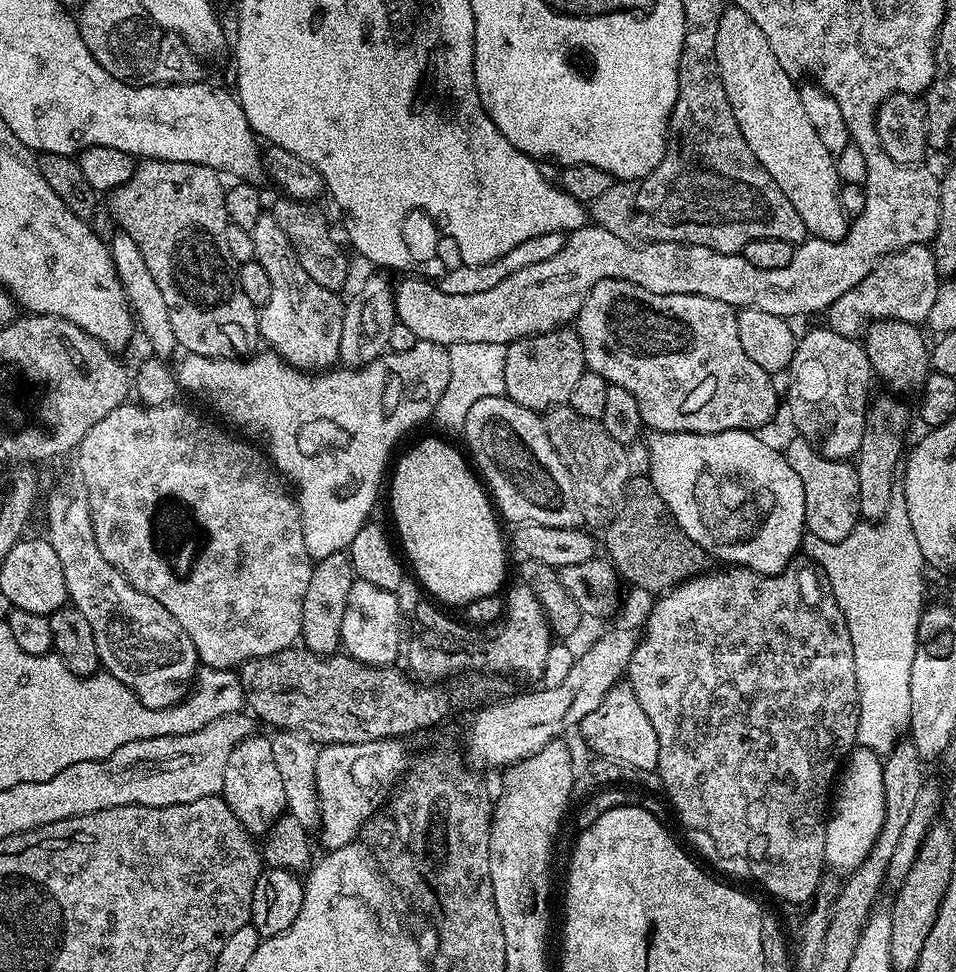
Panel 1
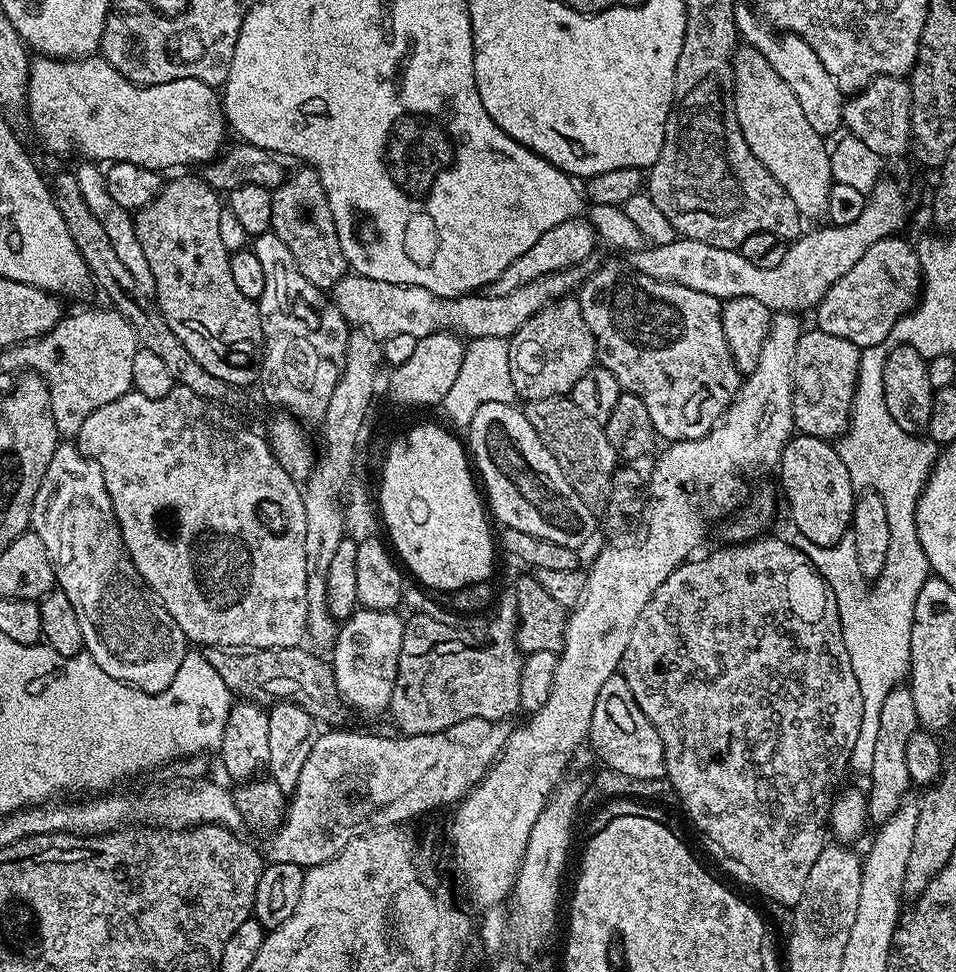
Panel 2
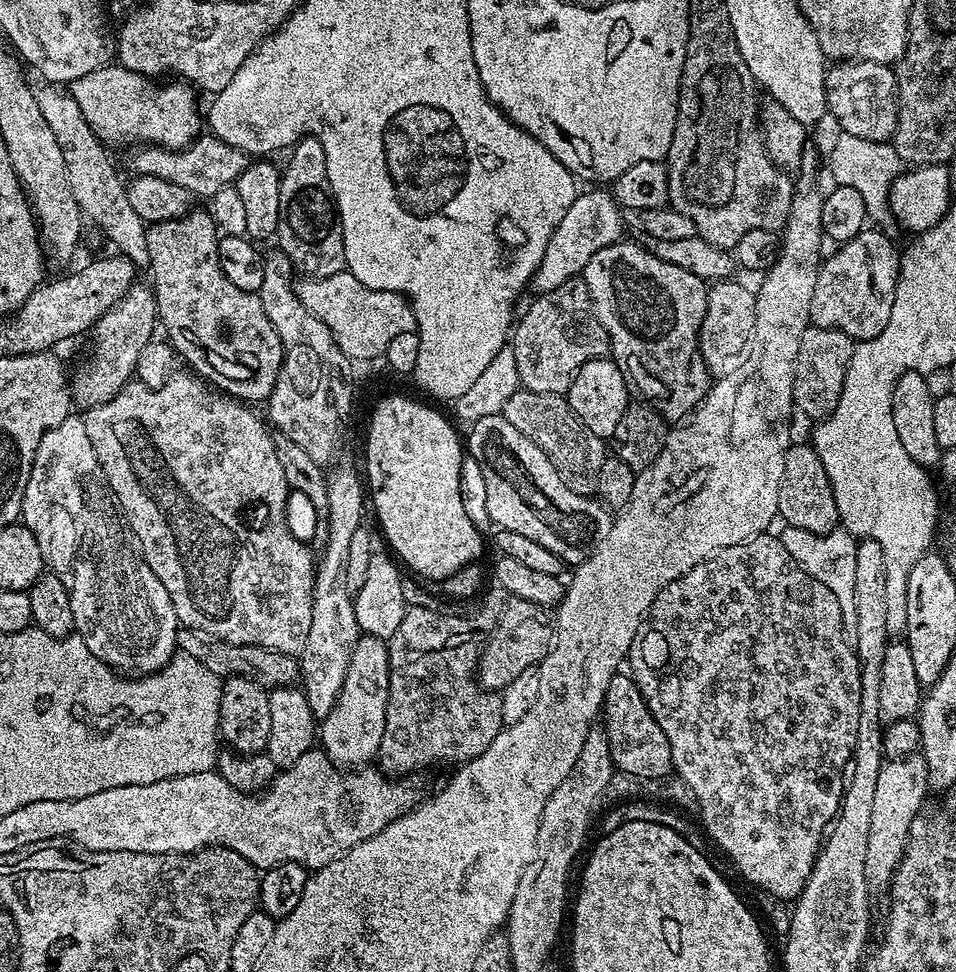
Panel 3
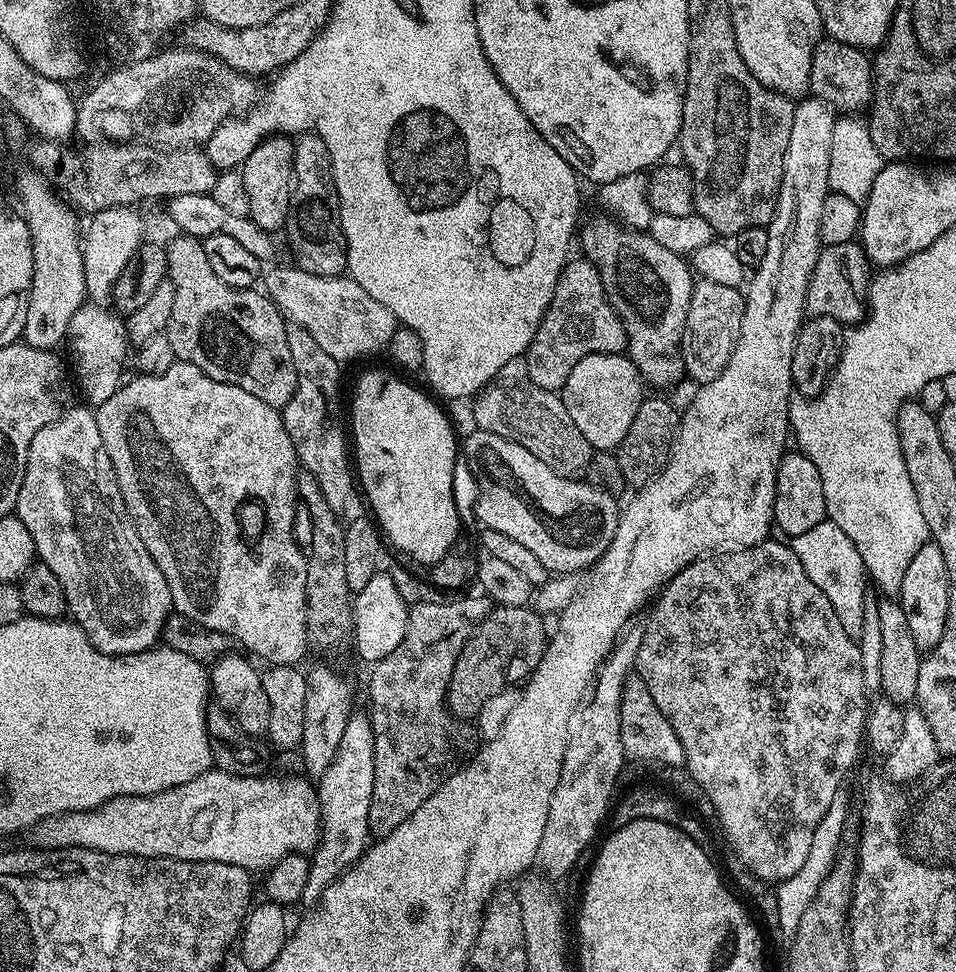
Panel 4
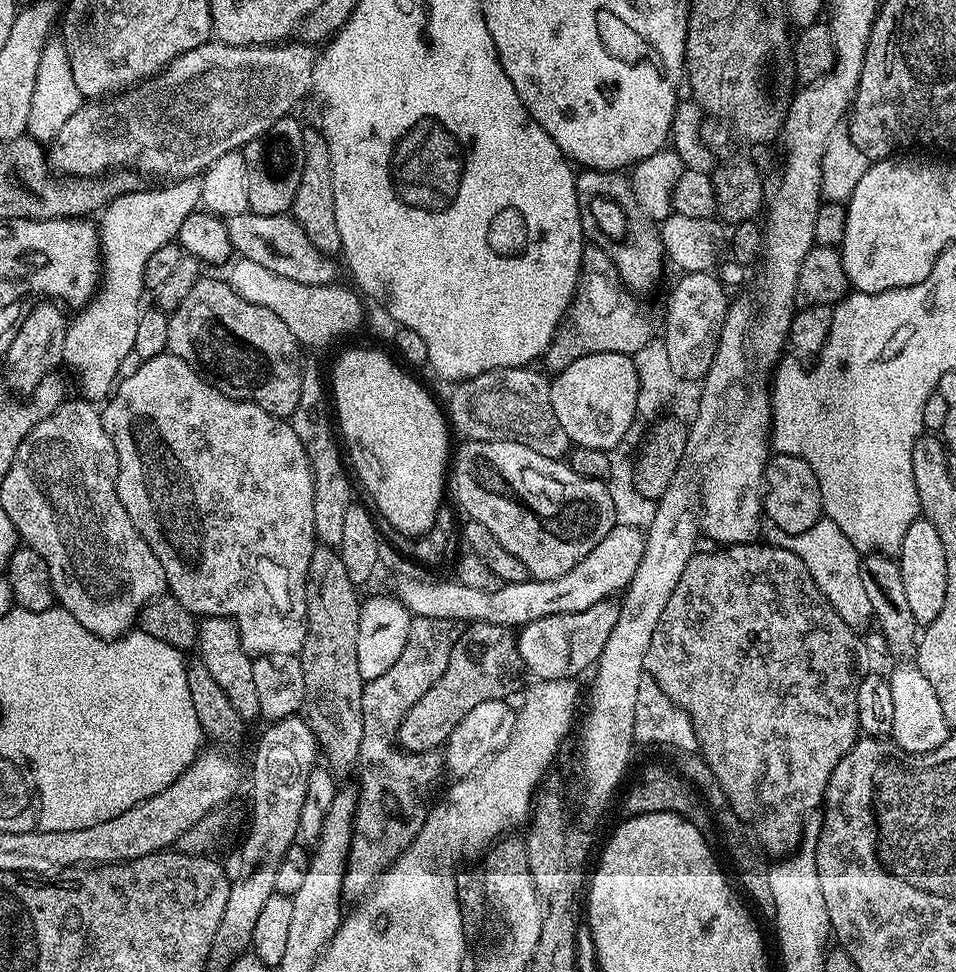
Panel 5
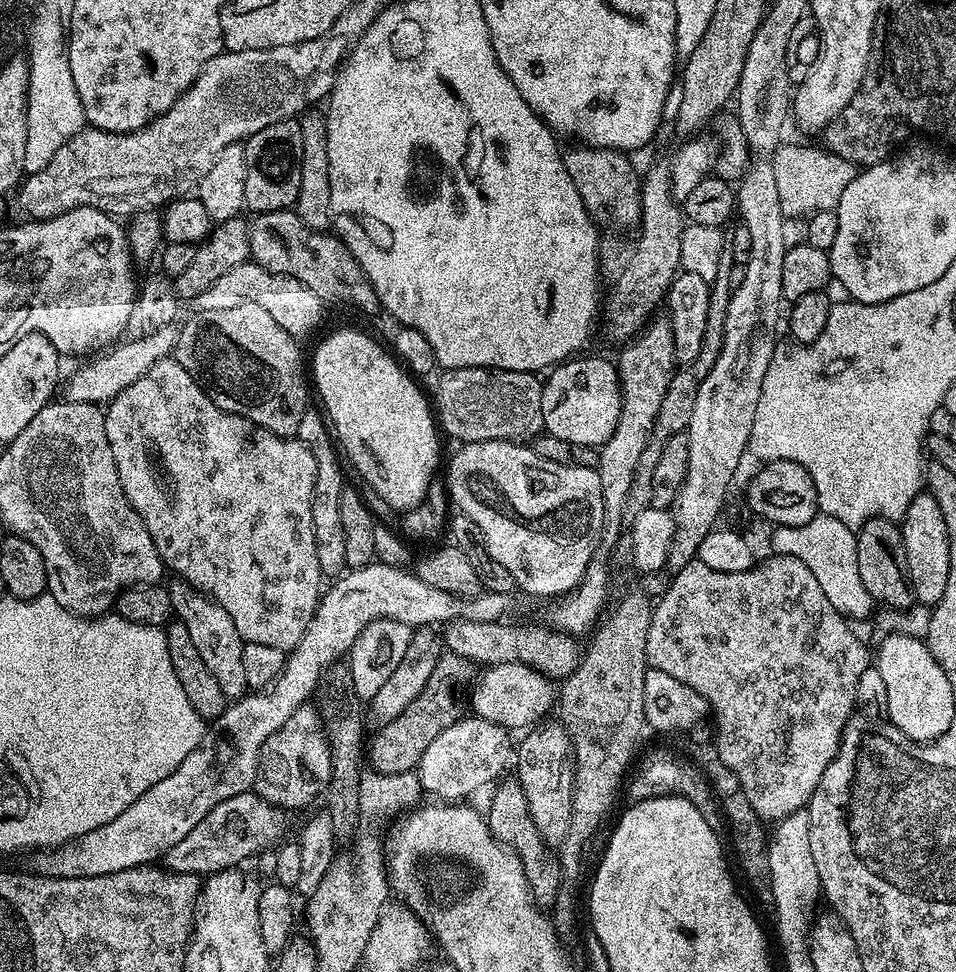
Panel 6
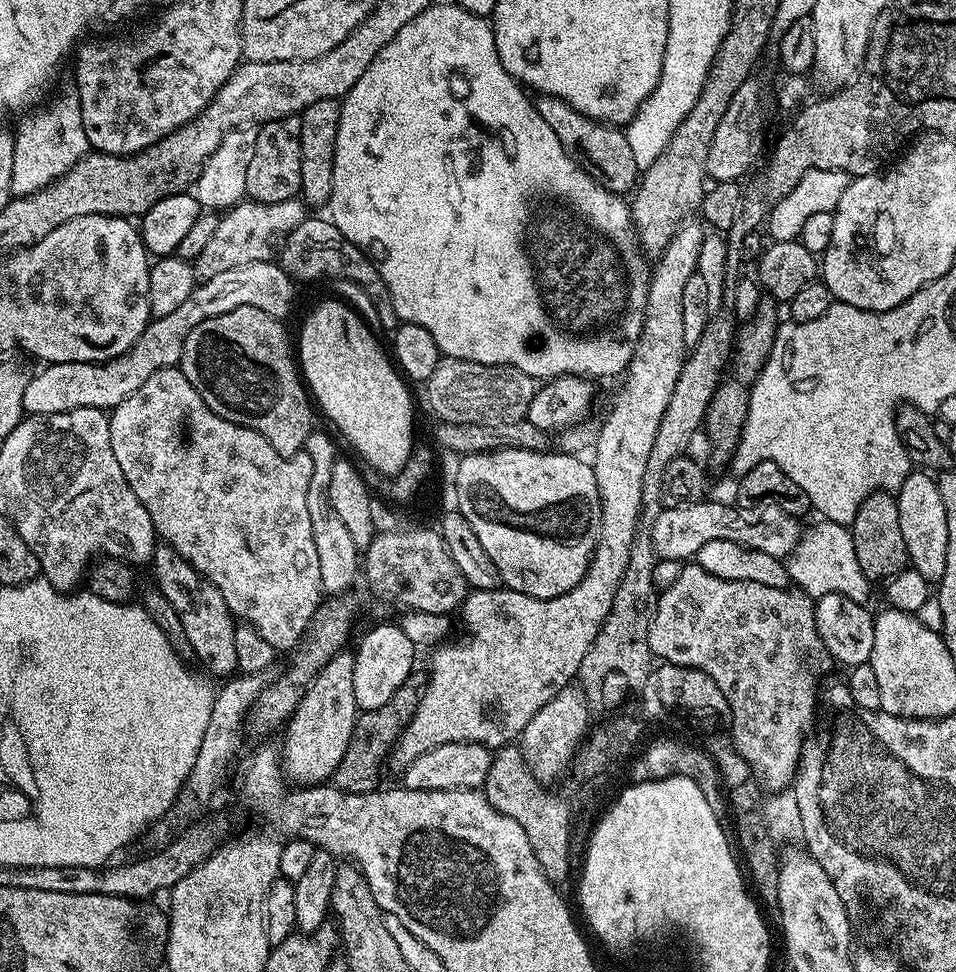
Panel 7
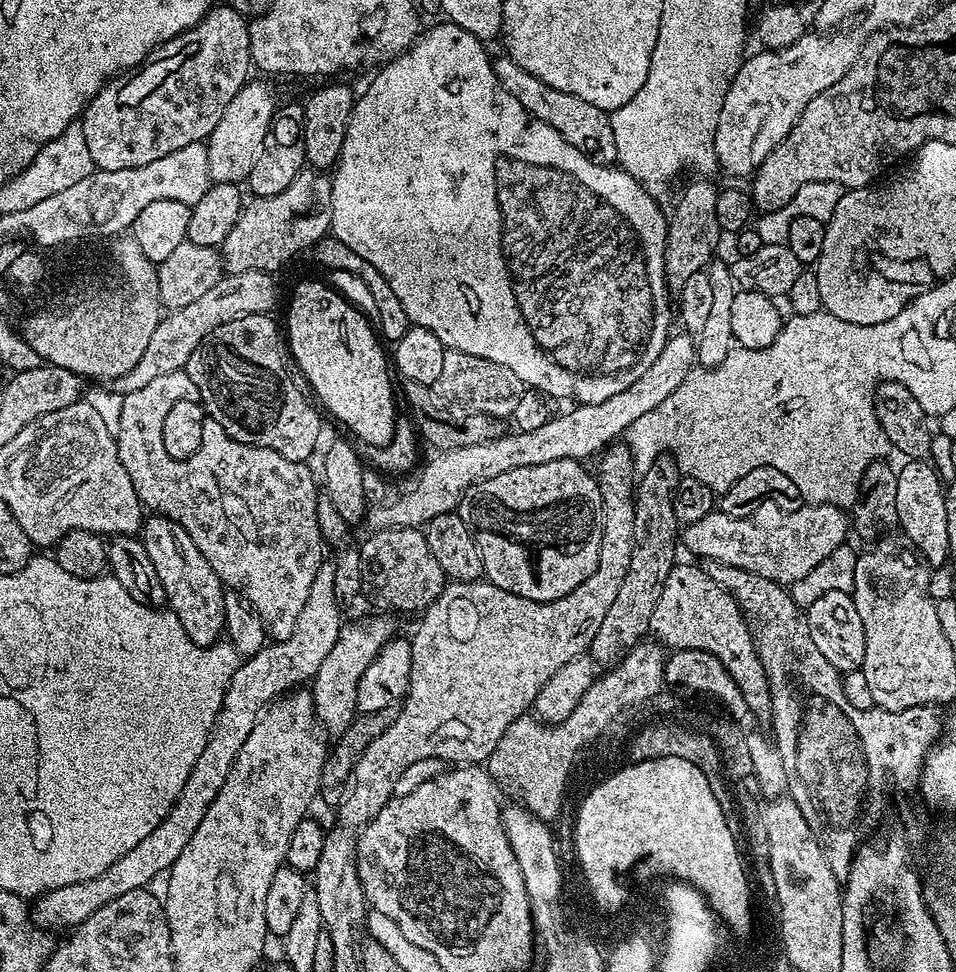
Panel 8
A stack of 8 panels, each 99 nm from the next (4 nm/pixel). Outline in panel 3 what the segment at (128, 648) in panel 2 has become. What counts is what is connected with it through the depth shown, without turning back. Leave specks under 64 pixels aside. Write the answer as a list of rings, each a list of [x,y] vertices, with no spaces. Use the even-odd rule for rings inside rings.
[[[69,414],[65,420],[58,422],[58,426],[54,426],[42,438],[42,442],[34,454],[30,482],[26,482],[26,494],[22,502],[22,523],[32,531],[34,538],[38,538],[38,546],[44,555],[45,565],[55,576],[62,578],[62,586],[66,586],[66,590],[70,594],[70,610],[74,610],[76,632],[82,638],[82,642],[86,642],[90,654],[94,654],[103,664],[109,664],[110,667],[124,674],[159,672],[160,669],[168,665],[168,659],[175,656],[178,651],[176,647],[178,621],[174,614],[174,606],[170,602],[170,594],[166,594],[166,586],[162,586],[162,582],[158,582],[154,570],[150,570],[150,566],[144,560],[144,555],[140,553],[140,546],[136,543],[136,535],[125,520],[123,512],[120,511],[120,503],[116,501],[114,490],[102,470],[102,462],[98,462],[98,454],[94,454],[94,446],[90,443],[90,434],[86,434],[83,415]]]

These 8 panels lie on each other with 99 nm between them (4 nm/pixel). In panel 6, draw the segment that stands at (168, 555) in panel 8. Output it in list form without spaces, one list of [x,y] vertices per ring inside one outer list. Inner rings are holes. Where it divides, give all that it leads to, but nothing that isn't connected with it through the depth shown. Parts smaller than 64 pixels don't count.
[[[176,578],[173,584],[167,585],[175,619],[182,621],[189,632],[190,638],[197,648],[202,662],[214,674],[218,686],[222,686],[222,694],[229,698],[239,698],[249,691],[246,680],[245,666],[242,663],[242,652],[246,641],[238,634],[238,626],[234,626],[234,618],[218,606],[212,597],[204,595],[192,584]]]

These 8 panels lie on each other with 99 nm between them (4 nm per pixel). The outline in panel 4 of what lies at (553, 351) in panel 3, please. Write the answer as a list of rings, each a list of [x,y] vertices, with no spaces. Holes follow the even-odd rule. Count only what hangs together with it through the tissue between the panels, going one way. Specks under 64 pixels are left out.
[[[583,258],[569,259],[554,286],[550,306],[530,342],[525,355],[527,383],[547,392],[559,393],[570,370],[590,354],[623,353],[628,346],[626,330],[602,286],[602,278],[594,265]]]

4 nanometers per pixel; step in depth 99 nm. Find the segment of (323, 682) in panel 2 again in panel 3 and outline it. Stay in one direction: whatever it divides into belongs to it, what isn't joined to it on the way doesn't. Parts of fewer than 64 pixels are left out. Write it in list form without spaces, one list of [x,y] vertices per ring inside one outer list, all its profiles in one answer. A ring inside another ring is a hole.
[[[181,627],[176,633],[176,647],[179,651],[190,654],[190,658],[198,658],[198,662],[202,662],[206,670],[221,678],[230,676],[250,678],[269,690],[280,685],[295,685],[301,679],[300,665],[296,656],[271,652],[269,648],[257,644],[235,644],[225,640],[214,640],[205,636],[203,632]]]

